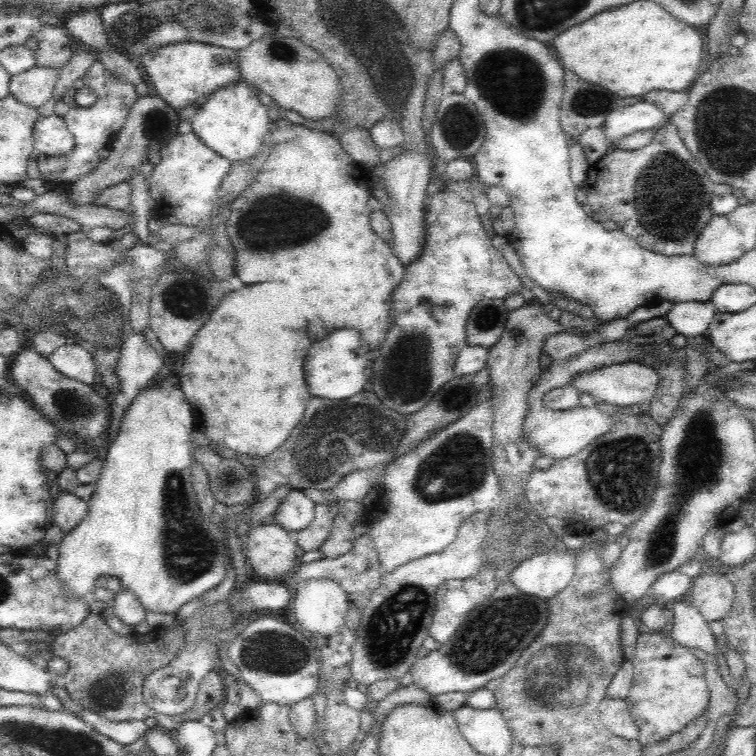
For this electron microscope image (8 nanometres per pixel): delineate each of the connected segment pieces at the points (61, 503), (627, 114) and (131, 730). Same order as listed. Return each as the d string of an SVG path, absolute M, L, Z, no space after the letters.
M60 492L53 504L53 513L58 531L66 536L87 515L87 502L74 493Z
M636 102L632 106L622 106L610 112L604 120L604 131L610 142L636 131L655 130L668 123L669 116L652 102Z
M81 709L76 715L93 730L123 746L128 746L134 740L138 740L146 730L149 730L144 721L114 722L86 709Z

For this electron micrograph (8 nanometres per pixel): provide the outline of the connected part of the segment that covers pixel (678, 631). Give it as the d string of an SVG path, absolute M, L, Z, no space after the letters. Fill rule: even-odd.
M677 600L673 604L673 624L669 636L674 644L687 646L698 651L701 656L716 654L716 637L709 622L688 600Z

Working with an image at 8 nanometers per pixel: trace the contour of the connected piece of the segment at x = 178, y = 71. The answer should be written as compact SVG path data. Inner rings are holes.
M178 42L144 54L142 66L148 75L148 80L154 84L157 95L174 110L182 110L216 92L218 88L240 80L236 53L236 50L230 48L202 42Z

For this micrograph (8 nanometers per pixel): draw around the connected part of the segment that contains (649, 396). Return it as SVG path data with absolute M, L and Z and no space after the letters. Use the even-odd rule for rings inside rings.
M640 360L624 361L603 366L585 373L578 373L572 380L572 385L580 393L590 393L599 405L605 408L620 406L636 406L642 402L650 402L657 394L661 385L660 375L654 367L640 362Z

